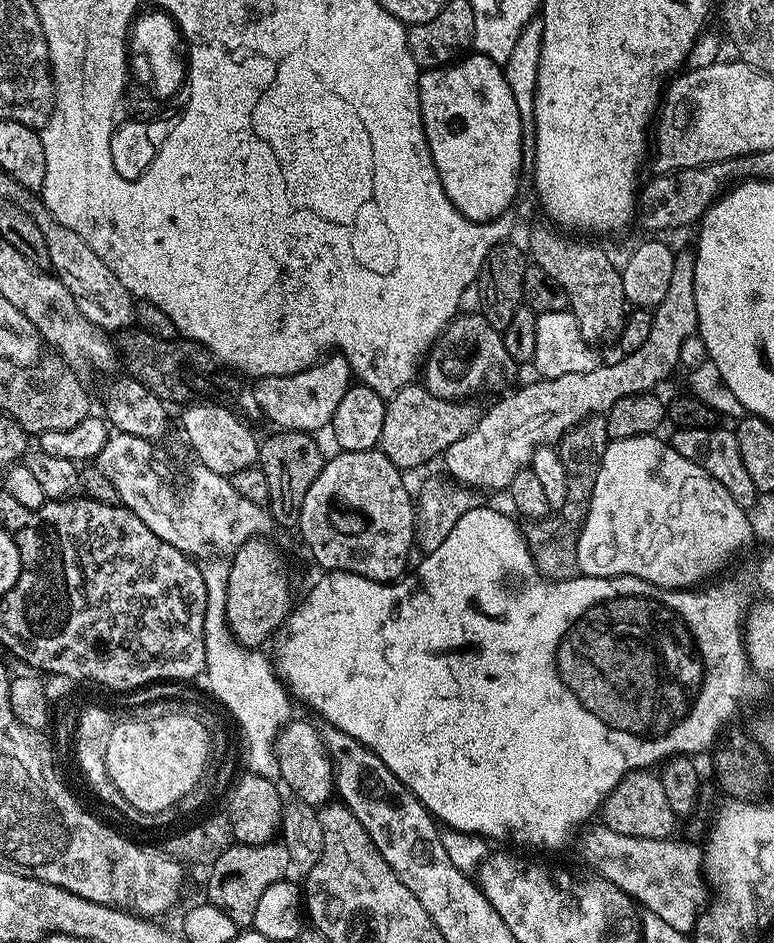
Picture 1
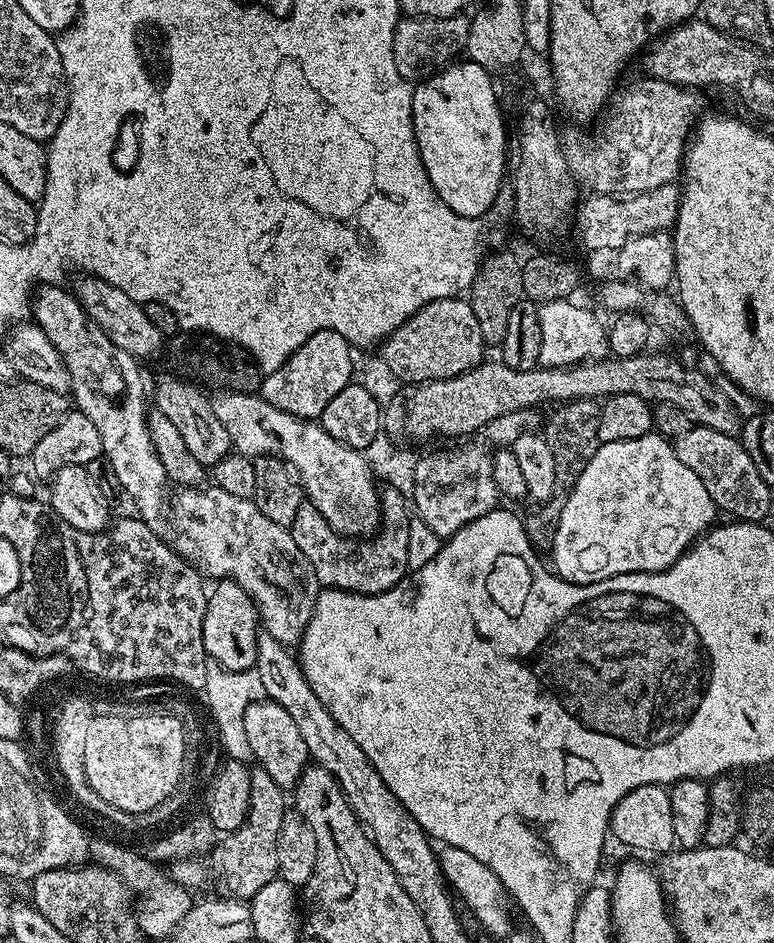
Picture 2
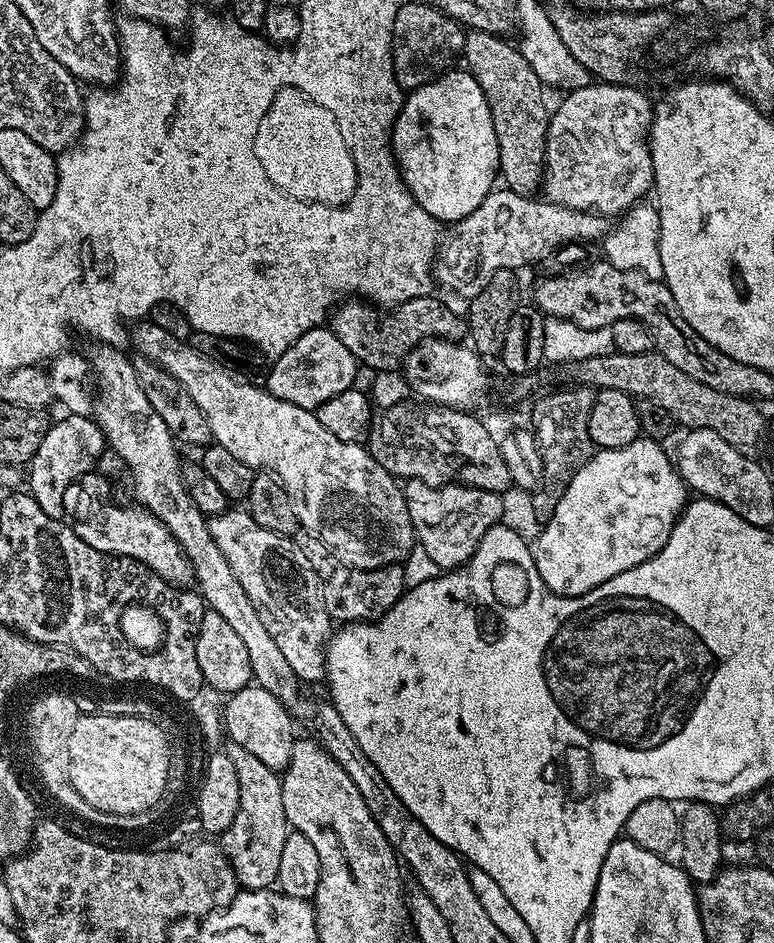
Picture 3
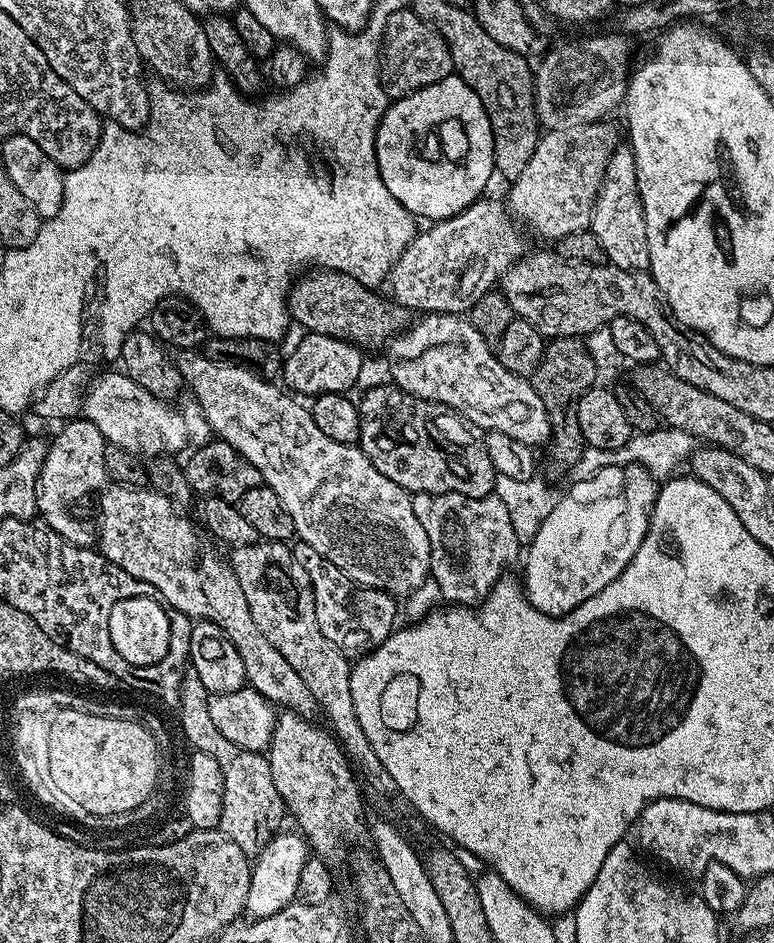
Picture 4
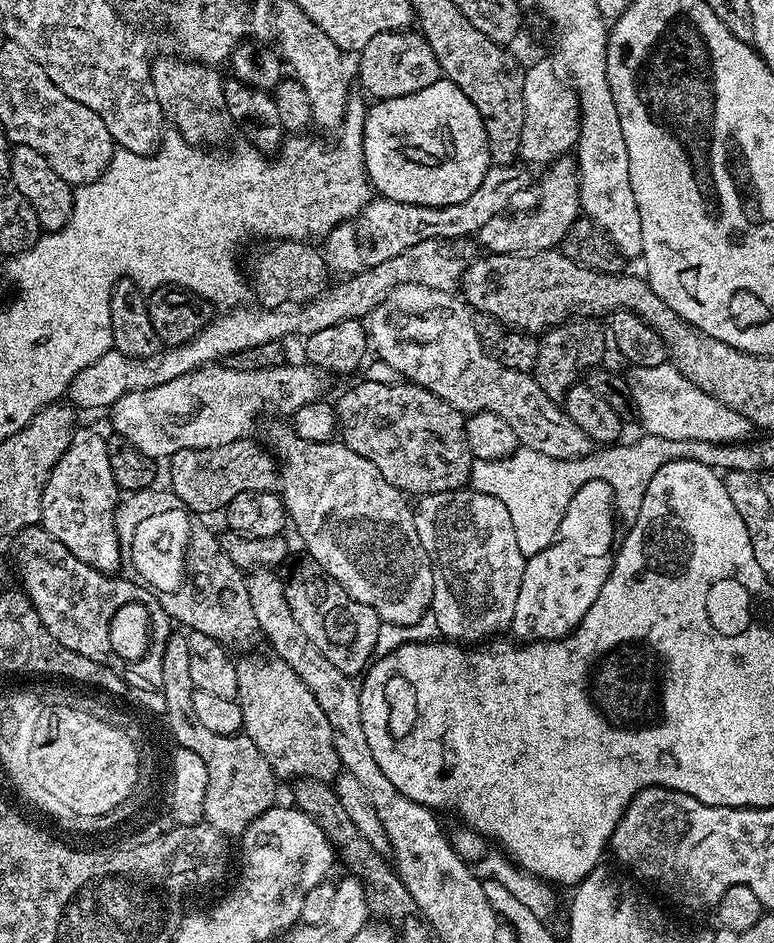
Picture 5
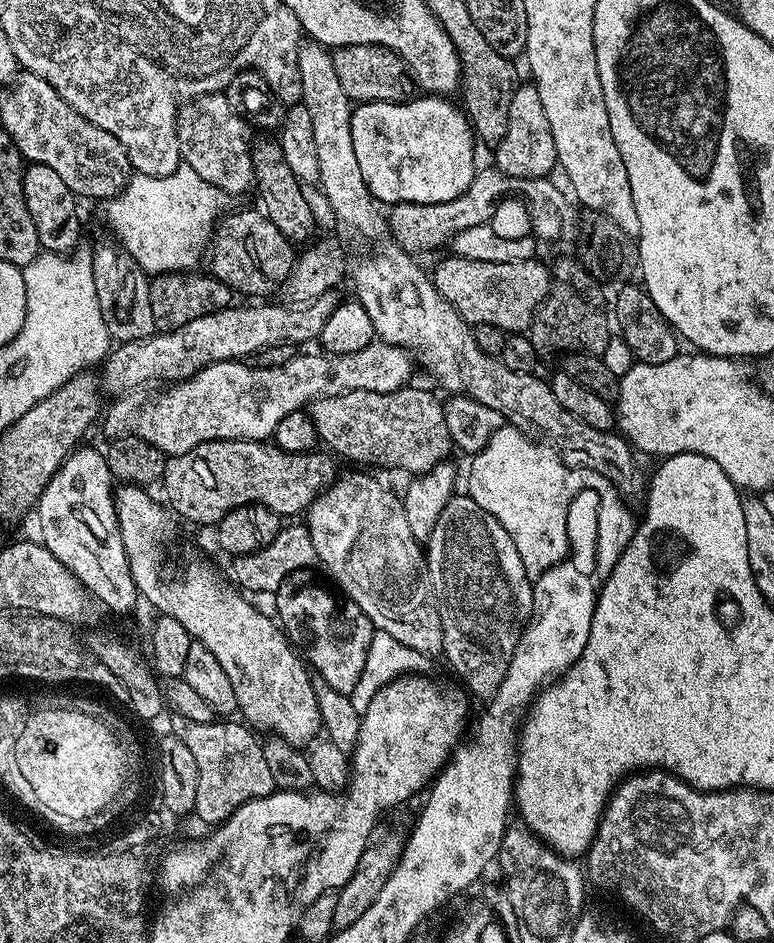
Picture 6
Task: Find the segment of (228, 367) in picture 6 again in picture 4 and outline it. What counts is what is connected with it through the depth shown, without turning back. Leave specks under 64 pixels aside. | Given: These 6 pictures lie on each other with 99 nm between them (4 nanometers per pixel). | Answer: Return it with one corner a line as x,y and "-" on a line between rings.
115,371
91,377
82,409
83,419
94,422
107,443
137,454
156,454
162,451
180,452
183,448
195,450
213,439
213,430
195,399
188,398
185,404
173,406
169,401
150,394
150,390
142,390
142,386
125,376
123,371

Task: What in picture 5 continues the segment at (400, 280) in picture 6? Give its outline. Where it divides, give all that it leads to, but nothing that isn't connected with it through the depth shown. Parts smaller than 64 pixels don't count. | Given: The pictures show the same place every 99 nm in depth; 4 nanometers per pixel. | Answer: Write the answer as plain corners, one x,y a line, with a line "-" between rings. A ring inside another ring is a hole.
295,2
288,4
277,3
274,8
274,36
280,39
278,51
283,63
290,69
291,75
306,90
310,98
310,110
312,111
312,124
320,128
339,129
344,120
344,111
348,105
350,93
348,93
348,80
344,77
344,60
340,47
333,40
326,38
326,30
315,24
-
403,284
366,317
366,327
371,347
380,355
381,362
393,368
400,375
397,377
407,383
430,390
459,412
489,412
498,414
498,418
506,418
506,422
514,426
514,434
518,434
521,445
538,454
546,454
546,458
577,460
579,456
589,455
594,448
592,439
582,434
574,422
570,422
563,407
540,389
536,379
529,374
504,368
495,355
486,351
474,330
473,315
473,309
459,295
417,284

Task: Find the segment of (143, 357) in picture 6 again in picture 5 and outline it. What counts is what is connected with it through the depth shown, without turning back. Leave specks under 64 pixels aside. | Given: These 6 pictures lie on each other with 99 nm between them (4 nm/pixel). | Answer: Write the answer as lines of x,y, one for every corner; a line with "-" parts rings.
468,238
418,242
418,246
412,246
410,250
398,254
398,258
389,258
364,272
349,275
341,279
344,280
341,284
333,283
321,296
316,296
305,304
283,304
277,308
255,306
256,308
249,307
247,310
225,311
213,318
197,336
190,338
190,342
165,347
160,355
151,360
135,360
115,350
107,352
102,354
102,358
98,358
98,362
90,362
86,370
80,370
70,382
66,393
67,403
76,410
111,409
112,404
122,398
122,394
162,386
162,382
170,382
170,378
182,378
182,374
187,372
227,361
228,357
250,346
262,346
275,340
284,342
287,341
287,336
307,338
318,334
318,330
326,330
326,326
334,326
343,320
366,318
395,288
403,284
417,284
455,293
461,287
464,272
477,256
477,245

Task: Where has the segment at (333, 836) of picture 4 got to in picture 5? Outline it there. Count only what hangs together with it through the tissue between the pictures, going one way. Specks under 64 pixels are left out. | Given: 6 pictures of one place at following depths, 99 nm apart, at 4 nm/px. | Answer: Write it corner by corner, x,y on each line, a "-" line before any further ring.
244,654
236,660
236,673
238,674
238,690
237,697
240,701
240,709
244,718
243,735
249,736
254,742
254,746
258,746
258,750
262,750
262,754
266,758
266,762
270,762
270,766
274,770
277,778
288,779
288,782
295,781
297,778
311,778
313,780
331,781
340,775
342,769
340,767
340,759
338,758
338,750
334,750
334,734
330,734
330,721
327,720
326,714
322,714
322,706
318,706
318,698
314,698
314,694
310,694
310,690
306,686
306,682
302,682
298,678
298,674
294,674
294,670
290,670
290,666
285,660
279,658
271,658
272,660
255,660
254,657
248,656
252,654

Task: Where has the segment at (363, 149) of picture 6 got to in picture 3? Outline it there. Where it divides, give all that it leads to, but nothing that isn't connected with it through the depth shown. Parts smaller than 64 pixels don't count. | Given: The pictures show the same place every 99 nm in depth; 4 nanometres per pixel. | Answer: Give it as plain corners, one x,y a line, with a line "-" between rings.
449,70
421,88
411,89
404,97
404,105
392,127
392,155
396,157
404,185
418,206
441,222
455,222
474,214
494,191
500,171
500,147
494,134
490,106
486,106
486,94
482,94
482,86
478,86
471,72
456,71

